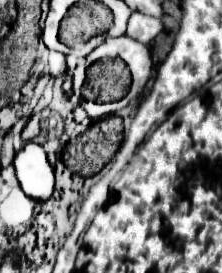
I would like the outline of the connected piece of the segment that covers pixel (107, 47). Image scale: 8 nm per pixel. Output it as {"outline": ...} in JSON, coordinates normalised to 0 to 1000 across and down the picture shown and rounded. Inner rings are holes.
{"outline":[[[541,132],[541,139],[514,139],[514,147],[477,147],[477,161],[441,168],[396,205],[396,234],[414,234],[432,212],[459,212],[459,205],[532,205],[532,212],[550,212],[577,234],[586,264],[595,264],[595,315],[586,315],[586,337],[550,366],[532,366],[514,381],[441,381],[441,396],[378,388],[414,432],[514,418],[541,396],[559,396],[586,366],[604,366],[604,359],[622,359],[640,344],[649,315],[667,308],[667,293],[685,278],[685,190],[676,190],[676,168],[622,154],[622,147],[586,139],[586,132]]]}

